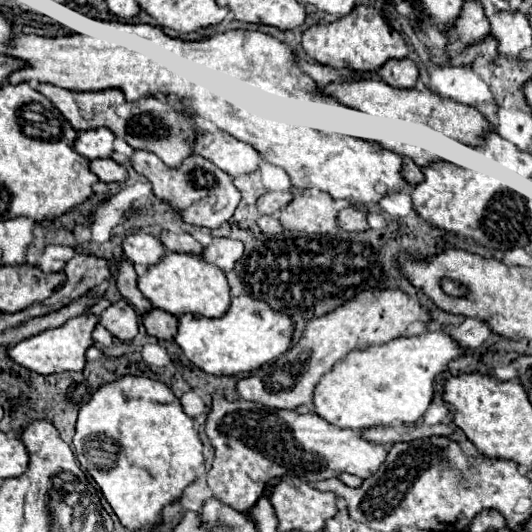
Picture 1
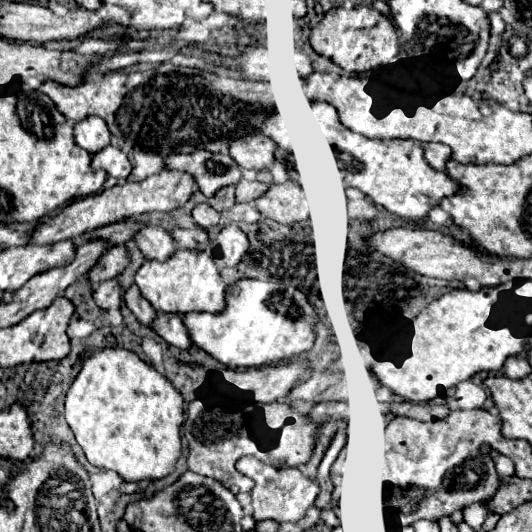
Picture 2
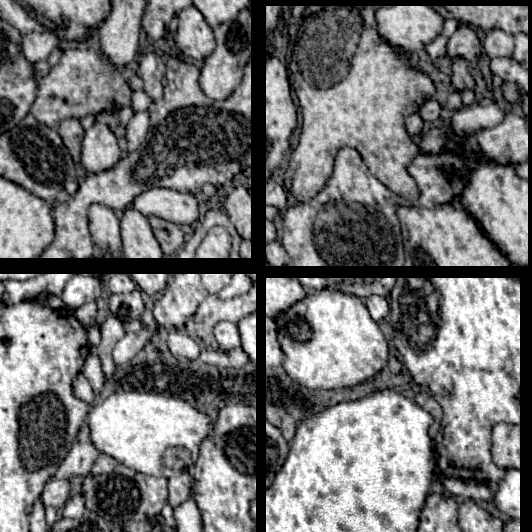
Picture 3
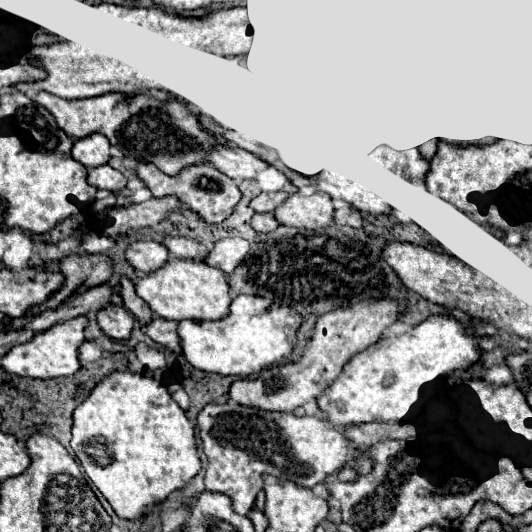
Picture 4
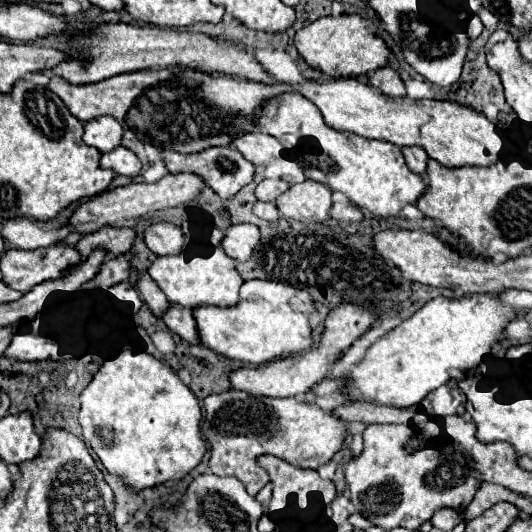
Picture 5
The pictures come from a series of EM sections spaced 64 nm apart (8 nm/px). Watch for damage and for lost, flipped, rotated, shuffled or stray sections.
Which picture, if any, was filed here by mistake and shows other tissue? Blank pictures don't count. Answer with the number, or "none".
3

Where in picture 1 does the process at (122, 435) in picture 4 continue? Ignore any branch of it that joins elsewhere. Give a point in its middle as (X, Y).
(135, 441)

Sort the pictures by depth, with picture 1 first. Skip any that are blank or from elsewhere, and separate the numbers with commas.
1, 4, 5, 2

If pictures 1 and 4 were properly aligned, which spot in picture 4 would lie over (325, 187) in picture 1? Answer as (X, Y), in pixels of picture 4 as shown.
(323, 187)

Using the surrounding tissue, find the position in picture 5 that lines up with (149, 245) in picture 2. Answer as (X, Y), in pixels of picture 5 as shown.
(165, 243)

